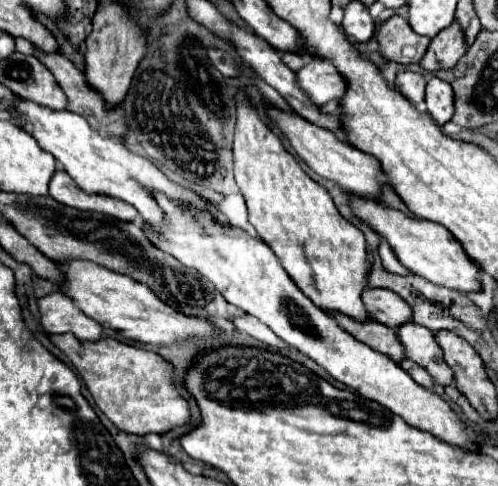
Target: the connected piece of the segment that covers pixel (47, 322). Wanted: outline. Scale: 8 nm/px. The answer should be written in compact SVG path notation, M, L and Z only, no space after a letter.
M50 293L38 299L38 311L46 333L62 335L72 331L80 341L96 341L96 337L102 335L102 325L90 321L90 317L78 311L76 305L62 293Z

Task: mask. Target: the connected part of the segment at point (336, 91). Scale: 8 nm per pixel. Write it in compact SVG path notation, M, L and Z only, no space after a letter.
M310 59L296 73L296 79L300 89L316 107L322 107L326 101L340 99L346 89L346 83L342 83L340 73L334 69L334 65L322 59Z

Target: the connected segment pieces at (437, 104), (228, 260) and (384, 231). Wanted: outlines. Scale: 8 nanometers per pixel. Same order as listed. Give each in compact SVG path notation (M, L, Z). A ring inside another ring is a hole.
M430 77L428 85L426 85L426 107L428 107L428 113L432 115L432 119L440 127L444 123L448 123L454 115L454 91L452 91L450 83L446 83L438 77Z
M154 193L154 199L166 213L166 221L160 225L142 223L142 231L154 247L170 253L184 267L196 269L224 295L228 303L260 319L284 343L308 355L336 381L358 391L362 397L384 405L392 413L400 415L410 427L428 431L436 439L460 447L462 451L480 451L476 437L468 433L468 425L456 415L448 401L444 401L434 391L418 385L404 369L400 369L398 363L390 361L390 357L370 349L368 345L354 339L350 333L342 331L332 317L324 315L294 285L294 281L290 281L278 257L262 239L248 235L240 227L218 225L210 213L198 211L192 205L180 201L172 201L164 193Z
M350 195L350 209L360 221L364 221L370 229L374 229L380 237L384 237L388 241L388 245L392 247L398 261L406 269L410 269L414 275L420 275L436 285L456 289L462 293L472 293L472 291L482 289L480 281L476 279L478 267L474 265L474 261L470 261L470 257L466 257L462 245L442 225L438 225L434 221L408 217L408 215L404 215L380 201L368 199L368 197Z

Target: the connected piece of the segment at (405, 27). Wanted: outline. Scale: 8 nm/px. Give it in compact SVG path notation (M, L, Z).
M394 15L388 21L384 21L378 27L376 39L380 43L378 53L386 59L386 61L394 61L394 63L418 63L426 49L430 39L428 37L418 37L406 19Z

